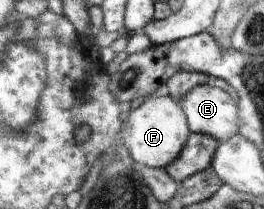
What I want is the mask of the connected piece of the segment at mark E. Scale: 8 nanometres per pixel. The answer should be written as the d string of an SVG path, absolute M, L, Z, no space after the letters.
M197 85L180 101L192 133L202 133L224 142L231 140L244 127L238 102L221 88Z

